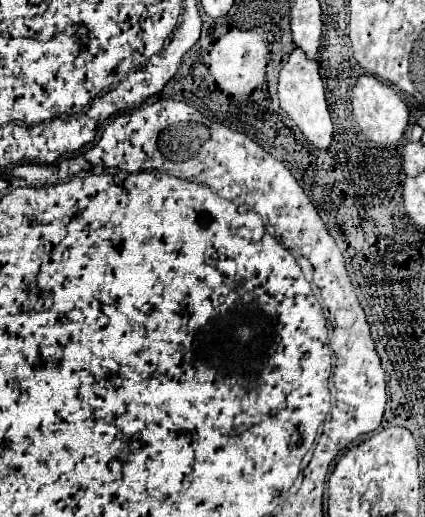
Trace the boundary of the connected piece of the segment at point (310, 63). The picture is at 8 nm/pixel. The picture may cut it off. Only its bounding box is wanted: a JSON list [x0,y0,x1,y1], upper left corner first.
[278,48,334,152]

